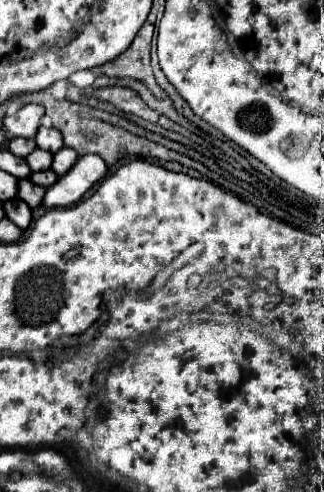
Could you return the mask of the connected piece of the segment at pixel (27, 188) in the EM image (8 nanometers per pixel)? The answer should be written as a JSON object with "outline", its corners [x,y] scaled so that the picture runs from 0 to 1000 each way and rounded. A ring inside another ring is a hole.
{"outline":[[[90,362],[77,366],[59,366],[59,394],[52,394],[65,407],[77,407],[96,423],[114,423],[127,419],[133,411],[133,398],[139,398],[139,382],[120,382],[114,374],[96,374]]]}

